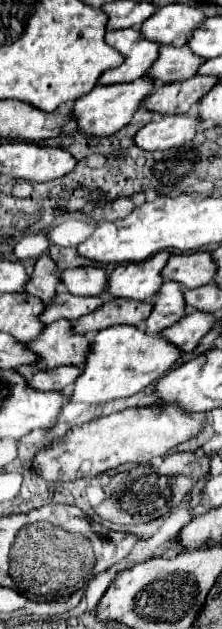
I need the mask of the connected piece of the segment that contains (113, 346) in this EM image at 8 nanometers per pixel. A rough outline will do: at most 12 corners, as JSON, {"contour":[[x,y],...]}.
{"contour":[[101,329],[69,401],[99,405],[161,379],[181,351]]}

